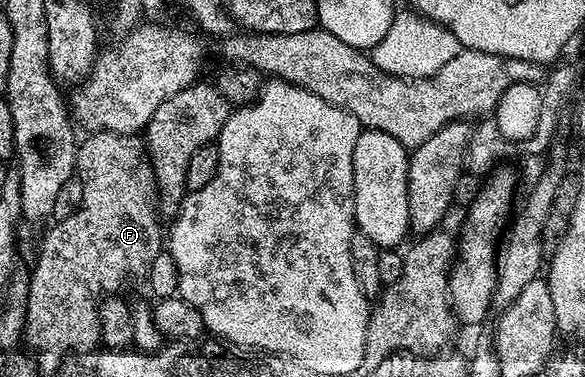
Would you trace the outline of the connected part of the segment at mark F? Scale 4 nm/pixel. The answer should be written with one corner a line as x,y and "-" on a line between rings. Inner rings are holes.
108,130
93,131
89,133
77,147
76,178
80,180
80,208
64,218
60,219
52,229
44,236
40,244
40,257
36,260
36,269
32,272
32,282
28,286
28,310
23,315
22,340
29,349
48,350
53,348
56,352
64,352
67,348
78,348
74,350
91,350
94,346
95,324
96,324
96,297
98,296
98,280
108,280
110,270
112,272
128,272
133,275
143,273
152,267
154,258
162,250
162,232
160,236
161,213
158,211
158,195
155,174
152,170
152,163
148,157
148,150
145,148
145,141
139,135
124,135
122,133
110,132

